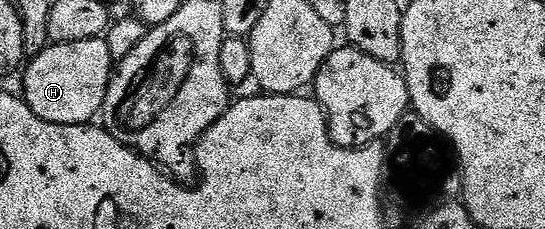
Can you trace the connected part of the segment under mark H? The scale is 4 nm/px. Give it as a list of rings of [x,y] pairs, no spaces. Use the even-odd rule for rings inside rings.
[[[102,38],[67,44],[51,43],[25,65],[26,77],[22,80],[20,92],[28,107],[44,118],[44,122],[88,124],[102,111],[115,64]]]

